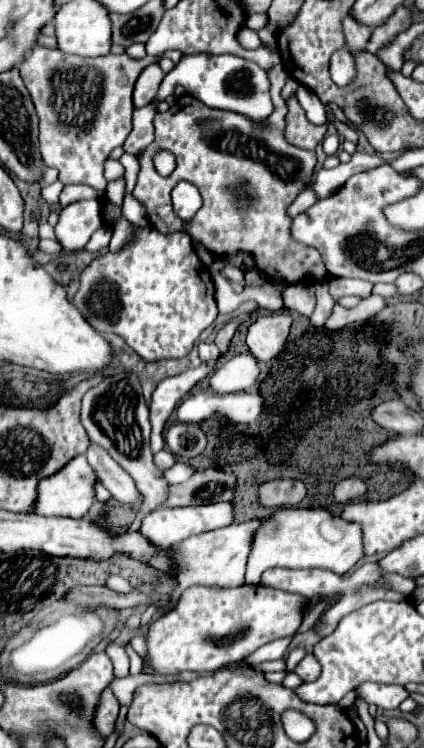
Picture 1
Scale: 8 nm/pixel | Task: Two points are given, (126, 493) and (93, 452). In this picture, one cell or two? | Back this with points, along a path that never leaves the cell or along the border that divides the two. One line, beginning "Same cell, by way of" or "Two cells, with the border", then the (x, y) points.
Same cell, by way of (106, 475)

